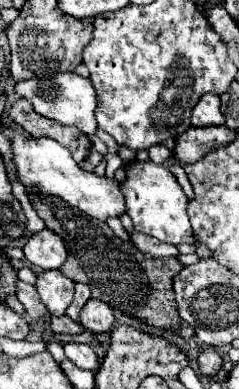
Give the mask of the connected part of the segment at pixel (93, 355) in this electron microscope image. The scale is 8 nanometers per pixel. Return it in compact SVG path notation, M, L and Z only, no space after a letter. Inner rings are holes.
M69 342L65 344L65 354L69 356L69 360L83 368L83 370L91 370L91 372L97 372L97 368L101 366L99 362L99 356L97 356L97 350L95 346L91 344L79 344L79 342Z

